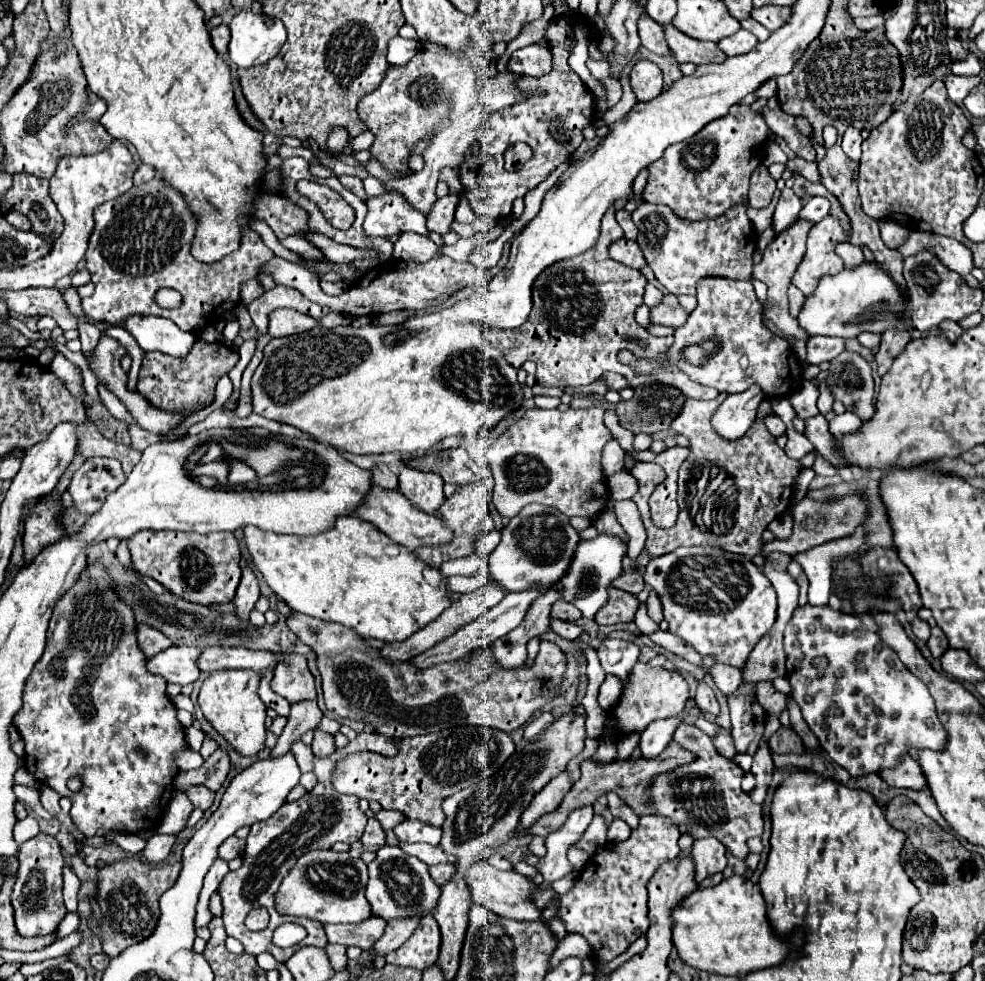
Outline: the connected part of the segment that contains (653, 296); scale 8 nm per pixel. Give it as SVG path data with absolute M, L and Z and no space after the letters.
M648 284L648 286L646 286L644 304L646 304L648 308L654 308L654 306L658 306L658 302L662 302L662 292L660 292L658 288L654 288L652 284Z

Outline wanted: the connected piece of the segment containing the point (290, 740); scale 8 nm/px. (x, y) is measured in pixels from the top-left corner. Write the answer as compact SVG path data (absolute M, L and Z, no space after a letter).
M306 702L306 704L292 704L288 724L284 726L282 736L278 738L278 744L270 752L270 758L280 758L286 752L290 752L290 746L302 738L304 732L312 730L322 718L322 710L318 708L316 702Z

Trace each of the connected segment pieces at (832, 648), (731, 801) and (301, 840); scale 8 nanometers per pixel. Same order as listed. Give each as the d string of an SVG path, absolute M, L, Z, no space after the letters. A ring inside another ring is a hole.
M798 606L786 626L786 676L792 684L792 698L802 710L810 730L816 734L820 746L828 756L846 768L850 776L860 778L878 774L884 768L896 768L904 754L918 758L918 750L930 748L934 752L946 750L946 730L942 728L934 700L916 676L900 664L894 650L890 650L876 632L870 632L854 614L836 612L830 606Z
M682 722L676 728L674 740L678 740L686 750L696 752L698 758L674 772L666 772L666 776L658 776L650 786L656 814L670 816L680 826L680 832L690 832L692 838L718 838L736 858L744 860L750 854L746 840L762 836L764 828L762 808L740 788L744 770L736 762L720 756L712 746L710 736L690 722Z
M362 732L346 748L338 748L334 754L324 756L324 758L314 758L314 774L318 776L316 788L312 792L308 792L306 796L302 796L298 802L290 802L290 804L286 802L268 820L256 822L252 826L248 838L246 838L242 868L236 872L228 872L222 880L222 884L218 886L218 894L220 894L222 906L224 906L222 920L224 920L226 934L240 940L248 954L254 956L254 954L270 952L276 960L288 960L302 946L326 946L326 932L324 932L322 924L318 924L314 920L306 920L306 918L294 918L294 916L278 914L274 908L274 894L276 894L282 878L290 872L290 868L294 866L298 856L306 854L306 850L332 848L334 842L352 844L352 842L362 838L368 818L358 808L358 796L338 794L332 786L334 764L338 764L348 754L356 754L356 752L376 752L376 754L396 756L398 744L390 736L384 736L378 732ZM252 908L266 908L270 912L270 924L260 932L252 932L244 926L244 920ZM284 922L294 922L294 924L304 926L308 936L296 946L276 948L272 944L272 932Z

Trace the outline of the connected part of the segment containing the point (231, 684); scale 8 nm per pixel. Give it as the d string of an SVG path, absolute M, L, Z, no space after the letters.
M250 670L210 672L198 694L198 704L204 718L240 756L256 756L260 750L264 750L266 706L258 700L258 684L258 676L254 676Z

